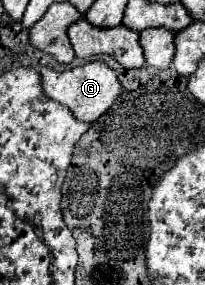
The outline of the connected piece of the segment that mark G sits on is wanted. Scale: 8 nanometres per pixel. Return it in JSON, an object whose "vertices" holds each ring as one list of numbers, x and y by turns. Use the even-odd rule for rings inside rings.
{"vertices":[[88,62,84,66,64,70,64,72,56,72,56,70,44,66,38,72,42,76,44,94,48,98,52,98,54,102,64,104,66,108,70,108,74,118,82,120,82,122,98,120,114,104,114,100,122,92,122,86,120,86,120,82,116,78,116,72,112,68,108,68,104,62]]}

